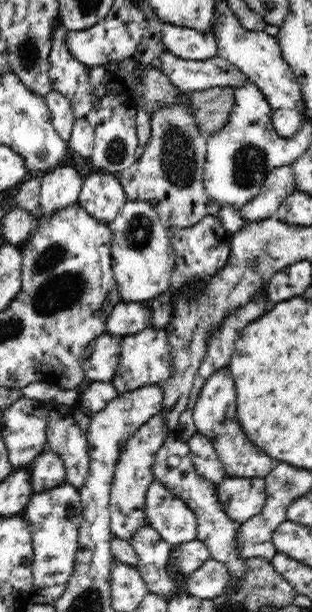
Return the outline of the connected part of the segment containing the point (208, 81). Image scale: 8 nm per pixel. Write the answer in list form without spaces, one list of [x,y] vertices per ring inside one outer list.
[[[164,50],[161,51],[161,61],[161,71],[185,93],[213,87],[235,88],[243,85],[247,78],[236,65],[218,55],[193,61]]]

